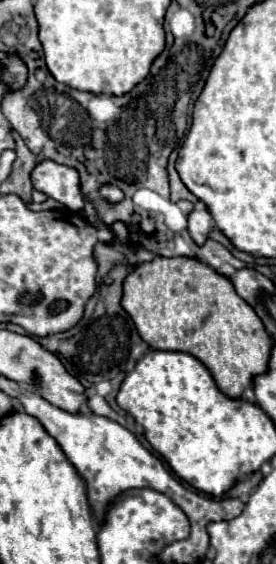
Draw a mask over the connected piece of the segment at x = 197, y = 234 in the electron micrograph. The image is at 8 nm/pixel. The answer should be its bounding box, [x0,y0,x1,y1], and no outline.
[188,211,214,245]

